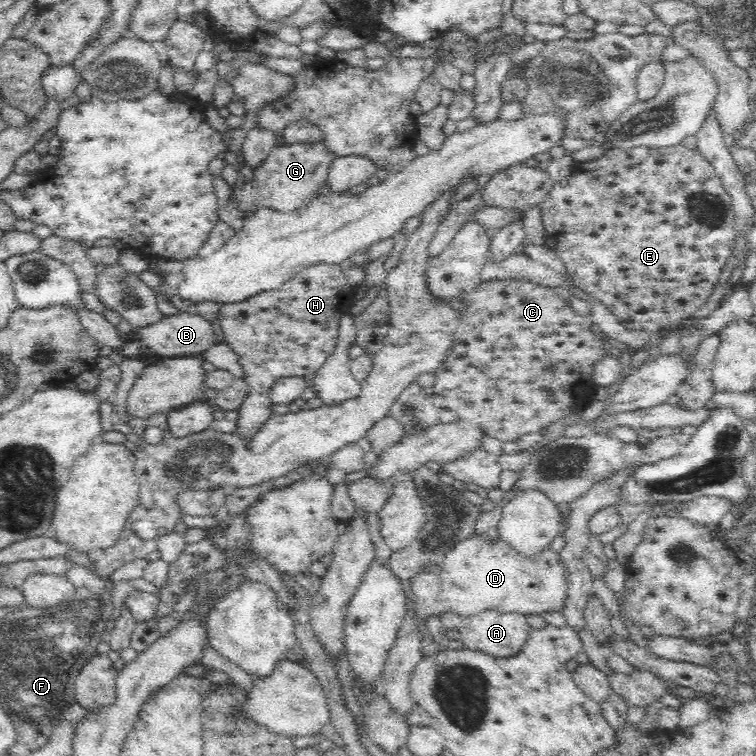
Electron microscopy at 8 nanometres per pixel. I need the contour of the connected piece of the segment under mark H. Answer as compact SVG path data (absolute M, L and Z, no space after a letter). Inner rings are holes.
M318 263L306 266L276 290L255 294L244 302L233 305L222 305L219 308L220 326L224 333L225 342L238 355L238 363L242 365L243 379L248 383L248 394L237 409L238 418L236 430L233 432L237 438L252 444L256 434L270 420L273 415L274 401L271 394L274 383L282 377L306 376L314 374L326 358L332 354L339 335L342 312L344 312L343 295L348 294L350 288L342 280L343 269L339 265Z

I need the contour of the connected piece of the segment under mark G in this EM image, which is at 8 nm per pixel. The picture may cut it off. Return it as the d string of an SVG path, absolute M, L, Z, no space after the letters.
M325 138L274 145L266 158L258 166L252 167L252 180L230 186L232 192L229 200L234 200L238 212L242 214L242 220L259 208L281 213L296 212L300 206L303 207L306 202L319 196L320 188L326 189L330 167L337 158L337 154L329 149Z

